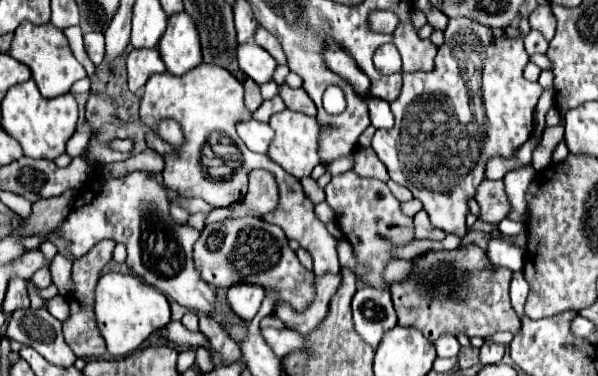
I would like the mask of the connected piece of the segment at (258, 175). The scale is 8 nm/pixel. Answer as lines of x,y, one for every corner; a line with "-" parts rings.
254,170
250,174
248,196
242,204
234,206
234,212
230,218
252,216
252,212
262,216
266,212
272,212
276,204
278,204
278,186
276,186
274,176
266,170

